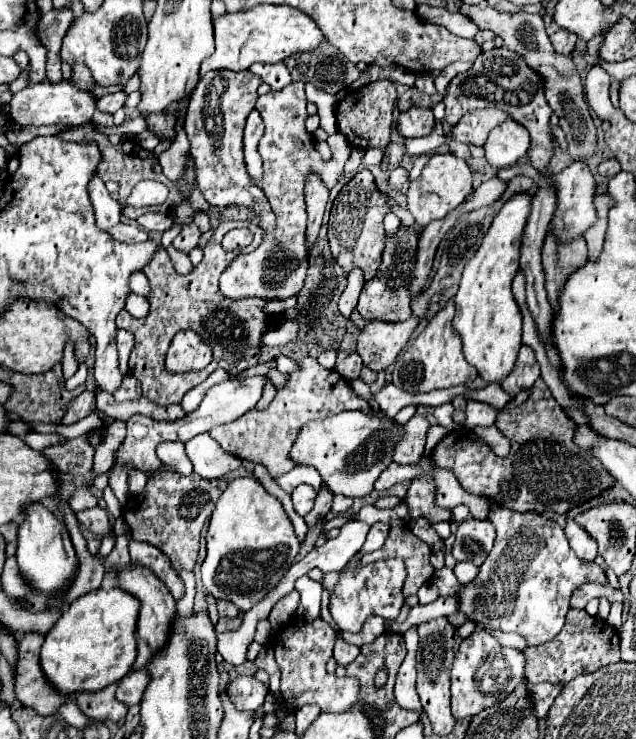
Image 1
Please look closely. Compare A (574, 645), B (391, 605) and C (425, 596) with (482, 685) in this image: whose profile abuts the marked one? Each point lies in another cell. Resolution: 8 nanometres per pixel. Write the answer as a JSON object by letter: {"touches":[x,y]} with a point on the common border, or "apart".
{"A":{"touches":[524,661]},"B":"apart","C":"apart"}

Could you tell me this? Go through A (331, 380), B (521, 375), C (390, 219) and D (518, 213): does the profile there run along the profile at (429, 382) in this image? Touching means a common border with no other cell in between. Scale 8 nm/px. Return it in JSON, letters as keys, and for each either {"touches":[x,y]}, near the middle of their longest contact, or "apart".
{"A":"apart","B":"apart","C":"apart","D":{"touches":[461,339]}}

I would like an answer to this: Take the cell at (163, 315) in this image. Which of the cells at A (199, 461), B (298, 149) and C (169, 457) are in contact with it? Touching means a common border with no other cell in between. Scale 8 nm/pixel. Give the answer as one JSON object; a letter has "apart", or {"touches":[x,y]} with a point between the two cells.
{"A":"apart","B":{"touches":[228,265]},"C":"apart"}

